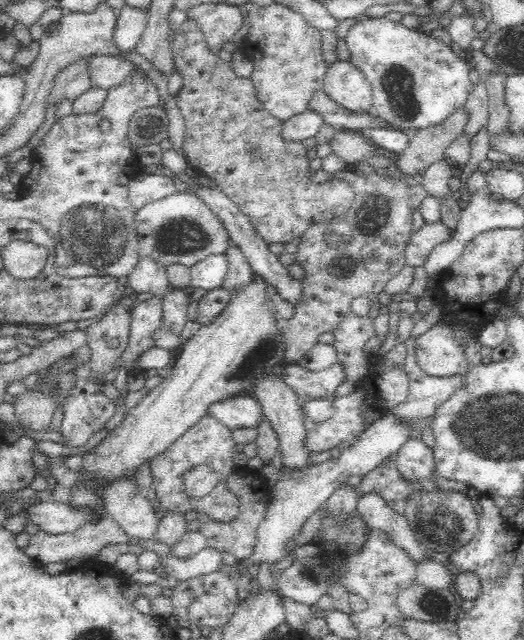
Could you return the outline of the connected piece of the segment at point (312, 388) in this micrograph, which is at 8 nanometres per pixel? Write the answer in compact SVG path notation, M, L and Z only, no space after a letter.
M340 362L318 372L306 370L299 363L287 363L278 369L278 375L301 402L306 402L312 399L332 399L336 388L345 381L346 373Z

